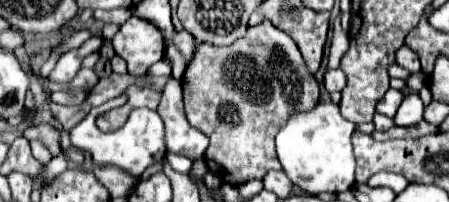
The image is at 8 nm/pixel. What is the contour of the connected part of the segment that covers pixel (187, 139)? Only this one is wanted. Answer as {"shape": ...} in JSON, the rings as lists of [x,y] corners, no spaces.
{"shape":[[[173,77],[168,79],[166,92],[162,92],[157,113],[165,123],[167,151],[175,155],[185,155],[191,161],[197,161],[205,155],[209,139],[205,133],[191,127],[185,117],[181,80]]]}

